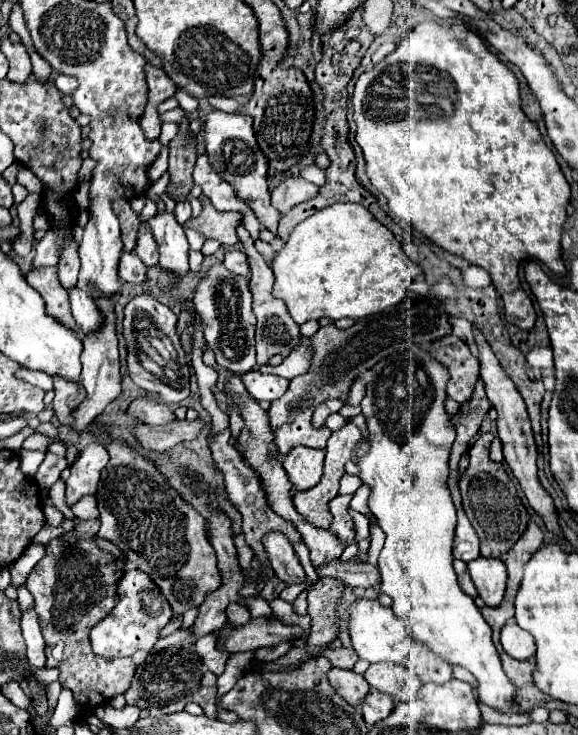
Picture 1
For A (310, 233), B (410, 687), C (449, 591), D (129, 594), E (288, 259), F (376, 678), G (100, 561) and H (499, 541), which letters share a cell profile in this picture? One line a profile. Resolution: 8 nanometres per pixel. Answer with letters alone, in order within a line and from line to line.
A E
B F
C
D
G
H

